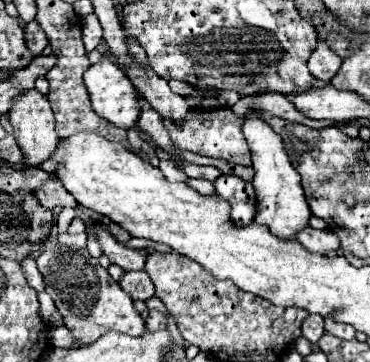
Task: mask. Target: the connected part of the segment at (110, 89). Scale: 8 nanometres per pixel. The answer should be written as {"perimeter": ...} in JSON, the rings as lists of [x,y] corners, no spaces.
{"perimeter":[[[105,56],[97,64],[89,66],[89,70],[83,74],[83,82],[87,86],[91,106],[101,118],[105,118],[111,124],[115,124],[117,128],[125,128],[125,130],[135,126],[135,122],[137,122],[137,90],[133,88],[131,80],[127,78],[127,74],[119,66],[115,66]]]}

